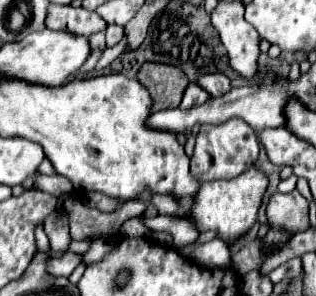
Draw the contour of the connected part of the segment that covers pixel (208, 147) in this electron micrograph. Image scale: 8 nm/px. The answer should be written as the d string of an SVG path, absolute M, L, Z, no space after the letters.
M235 117L223 125L203 125L197 135L195 151L191 157L191 175L199 183L231 179L231 177L241 175L243 171L255 167L259 153L261 153L261 145L259 145L257 133L243 119Z

